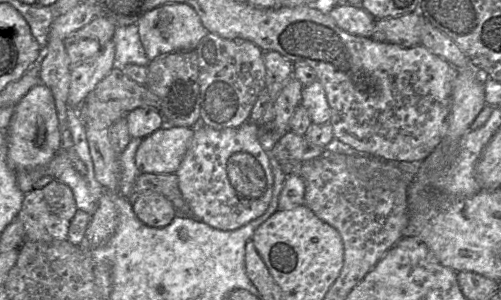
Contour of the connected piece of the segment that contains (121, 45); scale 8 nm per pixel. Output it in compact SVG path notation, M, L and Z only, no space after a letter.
M136 24L116 27L112 41L115 45L115 67L123 69L128 64L146 67L149 64Z

